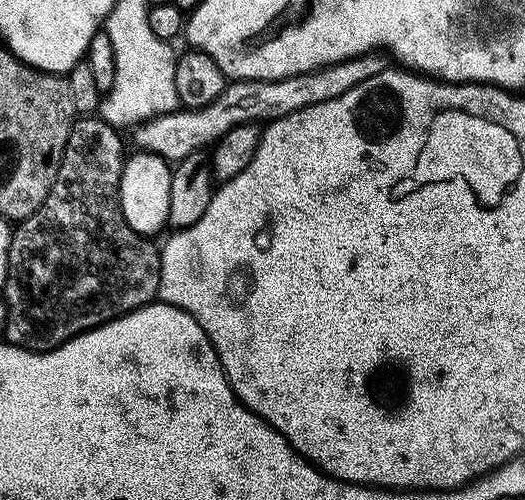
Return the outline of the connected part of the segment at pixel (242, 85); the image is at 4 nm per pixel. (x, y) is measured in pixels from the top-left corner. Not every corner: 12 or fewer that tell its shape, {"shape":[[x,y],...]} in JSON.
{"shape":[[382,52],[279,82],[234,80],[203,110],[132,130],[180,163],[240,126],[334,101],[390,70]]}

